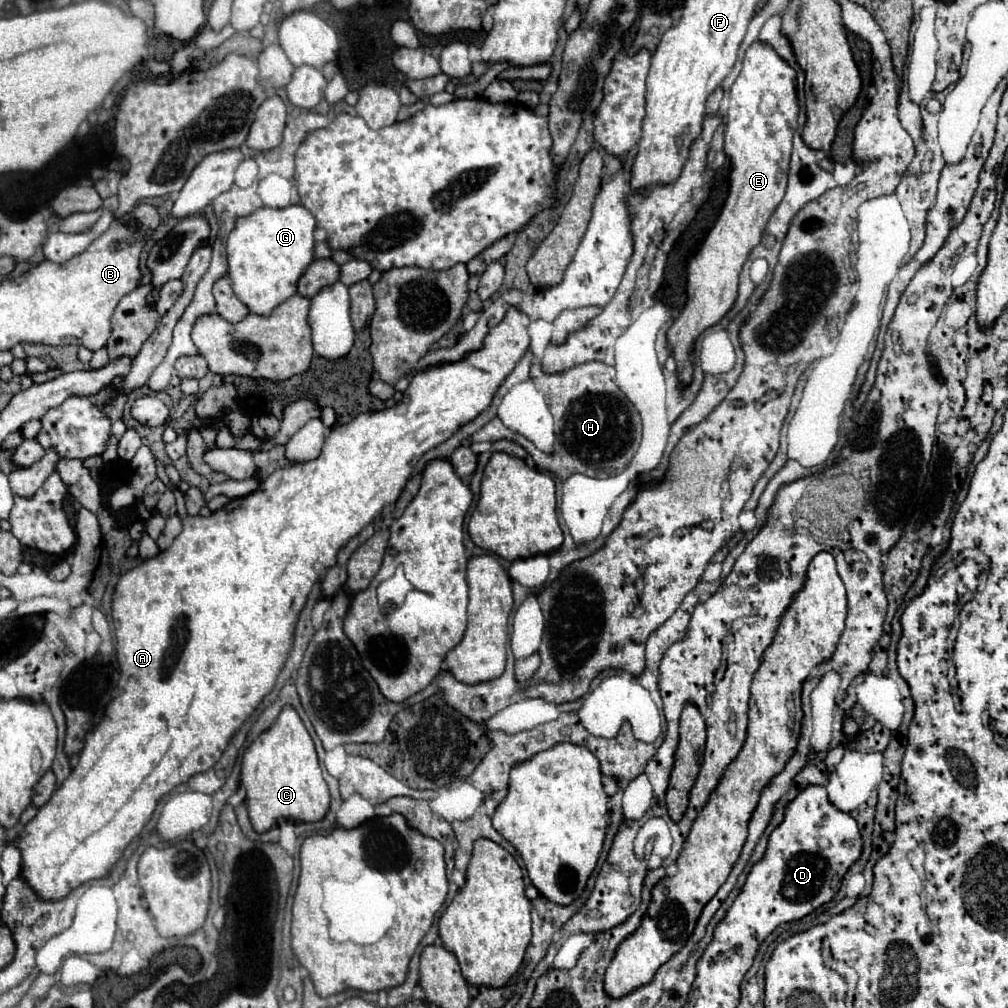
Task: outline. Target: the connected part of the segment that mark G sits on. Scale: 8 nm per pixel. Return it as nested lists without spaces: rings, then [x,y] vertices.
[[[300,204],[280,210],[258,208],[254,214],[246,218],[238,218],[236,228],[230,232],[226,240],[228,274],[234,294],[248,306],[252,314],[270,316],[278,304],[282,304],[284,300],[292,298],[298,292],[298,280],[314,260],[314,228],[316,228],[314,216]]]

